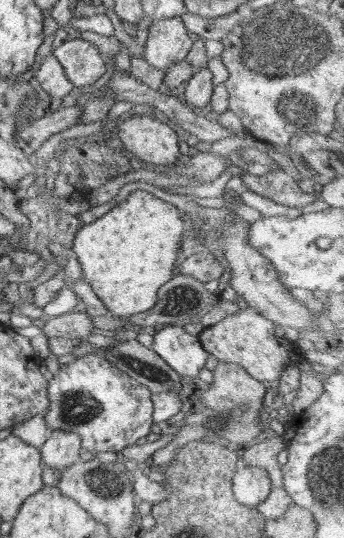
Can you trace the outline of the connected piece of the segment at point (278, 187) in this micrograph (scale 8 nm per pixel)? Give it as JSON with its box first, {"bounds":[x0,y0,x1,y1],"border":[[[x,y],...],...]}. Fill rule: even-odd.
{"bounds":[240,169,316,210],"border":[[[284,169],[264,175],[242,173],[240,176],[242,187],[270,198],[274,203],[291,207],[292,210],[310,205],[316,200],[314,195],[304,192],[299,182]]]}

